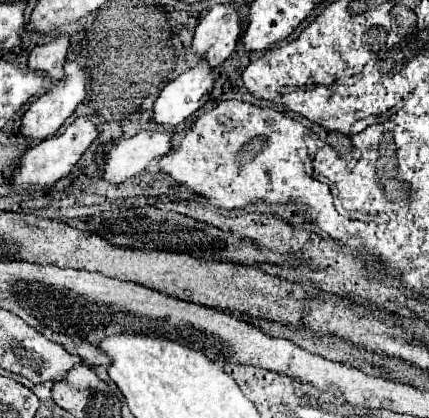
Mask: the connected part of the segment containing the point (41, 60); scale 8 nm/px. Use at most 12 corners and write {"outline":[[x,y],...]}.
{"outline":[[53,36],[31,50],[31,70],[63,76],[69,36]]}

